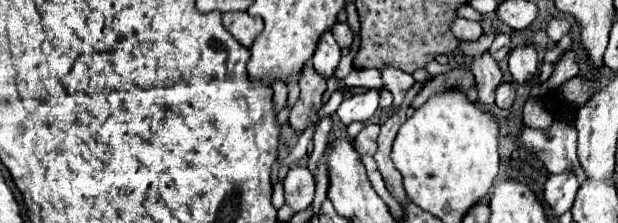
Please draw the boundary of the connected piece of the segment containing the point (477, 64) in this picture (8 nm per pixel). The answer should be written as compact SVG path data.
M483 53L471 61L471 71L475 75L475 83L477 83L477 91L479 91L477 101L487 111L497 111L495 89L501 83L501 71L499 71L497 61L489 53Z

